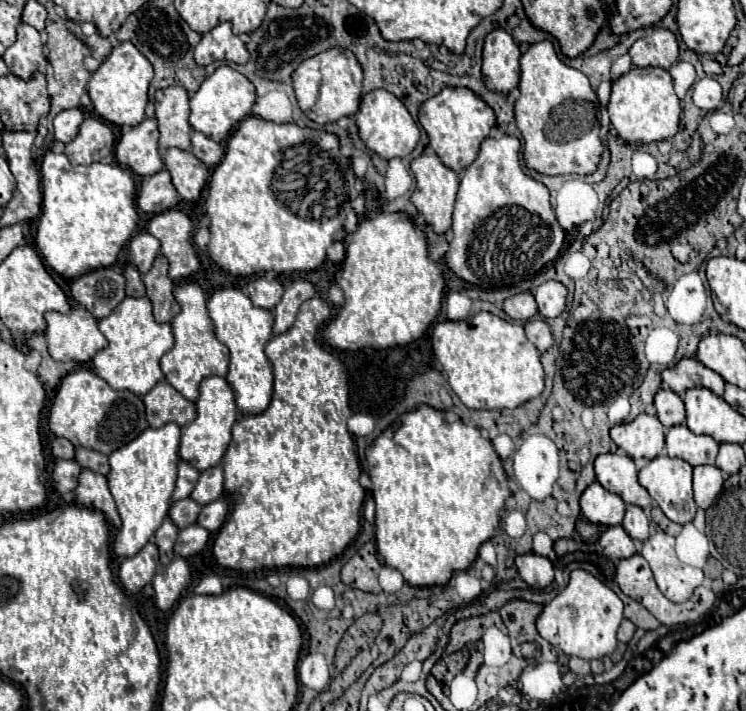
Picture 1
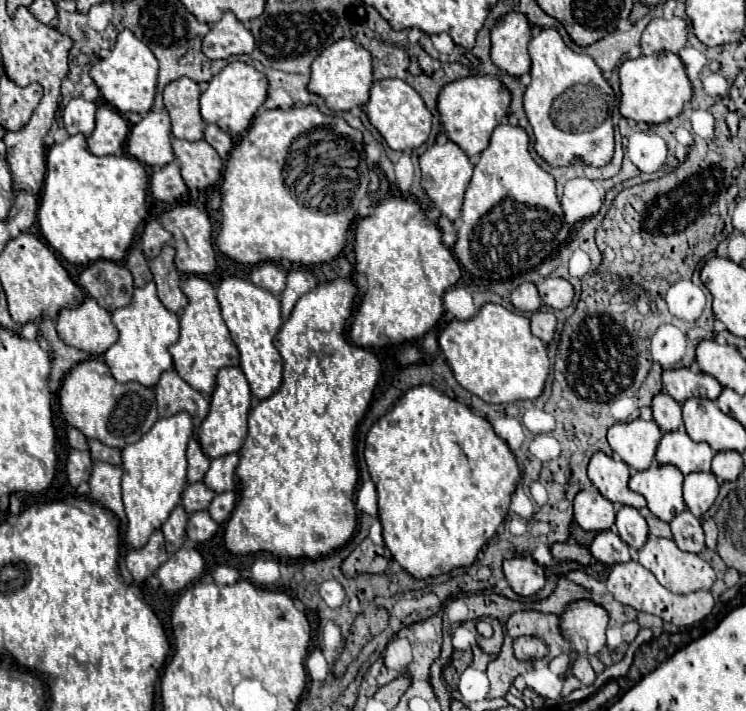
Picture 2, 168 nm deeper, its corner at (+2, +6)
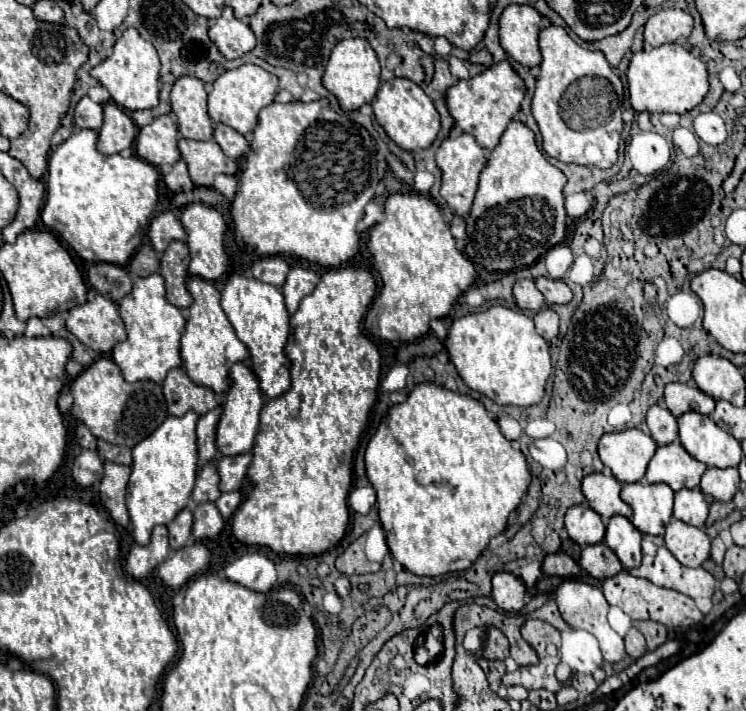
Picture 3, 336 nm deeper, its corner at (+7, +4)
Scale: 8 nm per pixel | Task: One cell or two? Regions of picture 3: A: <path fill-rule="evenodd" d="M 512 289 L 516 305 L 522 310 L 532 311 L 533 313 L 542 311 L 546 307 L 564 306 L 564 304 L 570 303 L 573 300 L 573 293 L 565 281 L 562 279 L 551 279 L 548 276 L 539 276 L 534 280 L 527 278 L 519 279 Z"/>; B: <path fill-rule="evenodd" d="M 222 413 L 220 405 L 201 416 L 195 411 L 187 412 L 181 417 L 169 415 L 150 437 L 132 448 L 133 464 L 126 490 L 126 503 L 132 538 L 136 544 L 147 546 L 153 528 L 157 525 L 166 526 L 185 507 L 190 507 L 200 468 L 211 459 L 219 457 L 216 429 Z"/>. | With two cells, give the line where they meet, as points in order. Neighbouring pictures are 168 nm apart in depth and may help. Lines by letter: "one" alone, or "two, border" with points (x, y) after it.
A: two, border (534, 280), (536, 288), (544, 298), (547, 306)
B: two, border (199, 416), (195, 426), (195, 433), (197, 464), (200, 467)

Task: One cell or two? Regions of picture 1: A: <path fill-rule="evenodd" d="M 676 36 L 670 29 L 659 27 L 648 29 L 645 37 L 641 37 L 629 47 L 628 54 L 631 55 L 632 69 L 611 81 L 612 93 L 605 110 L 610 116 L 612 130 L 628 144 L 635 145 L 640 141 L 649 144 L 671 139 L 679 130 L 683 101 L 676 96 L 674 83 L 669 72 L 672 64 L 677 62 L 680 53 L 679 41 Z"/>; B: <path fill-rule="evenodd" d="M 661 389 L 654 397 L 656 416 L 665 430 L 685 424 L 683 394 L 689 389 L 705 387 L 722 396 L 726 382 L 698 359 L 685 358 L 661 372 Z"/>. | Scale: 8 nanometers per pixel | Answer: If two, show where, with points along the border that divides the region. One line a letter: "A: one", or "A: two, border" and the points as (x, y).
A: two, border (633, 66), (659, 66), (668, 70)
B: two, border (662, 384), (665, 383), (682, 398)

